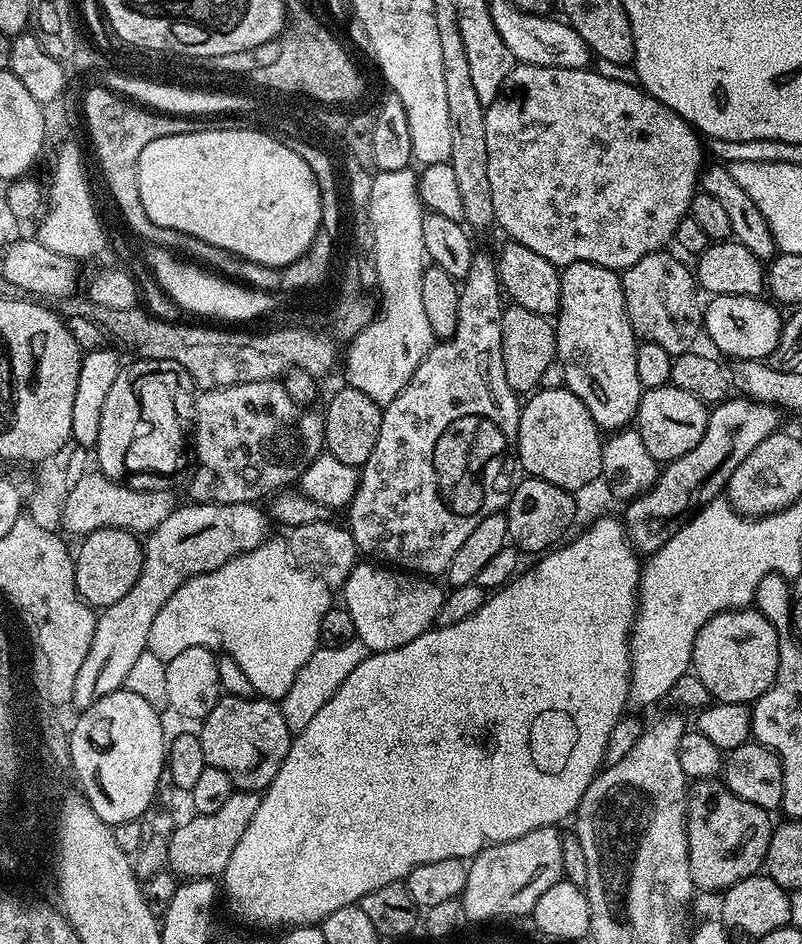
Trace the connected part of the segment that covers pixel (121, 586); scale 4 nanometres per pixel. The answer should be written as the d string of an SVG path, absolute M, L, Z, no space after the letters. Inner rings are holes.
M103 528L83 537L79 544L80 549L75 549L74 552L74 578L78 594L93 610L114 606L114 602L118 602L118 598L122 598L122 594L126 594L126 590L130 590L134 582L138 582L138 574L142 574L143 543L135 532L127 532L121 528Z

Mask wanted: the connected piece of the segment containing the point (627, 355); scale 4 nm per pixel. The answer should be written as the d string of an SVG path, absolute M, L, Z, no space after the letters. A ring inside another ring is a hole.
M590 262L567 265L560 273L560 310L554 327L556 360L564 371L564 387L586 406L597 428L620 430L631 425L642 389L634 367L638 337L628 321L623 279L613 269Z

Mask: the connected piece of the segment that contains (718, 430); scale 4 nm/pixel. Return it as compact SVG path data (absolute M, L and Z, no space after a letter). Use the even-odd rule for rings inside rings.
M729 398L715 405L709 411L702 442L698 442L694 450L682 454L682 458L667 461L659 469L654 486L623 505L624 531L637 553L651 554L662 550L689 518L717 499L742 460L781 427L780 414L781 409L774 404L757 404L745 398Z

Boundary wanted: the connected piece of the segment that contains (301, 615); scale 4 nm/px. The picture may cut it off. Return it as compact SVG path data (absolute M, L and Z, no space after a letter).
M269 538L262 546L230 558L225 564L218 566L218 570L198 574L178 586L178 590L170 594L170 602L166 602L162 610L158 610L158 618L154 618L154 624L150 626L148 651L167 662L187 647L219 650L238 662L256 694L263 699L278 702L284 697L286 690L290 690L298 670L306 666L310 654L321 647L318 626L322 622L322 614L333 607L332 596L333 593L315 572L294 563L288 555L287 539Z

